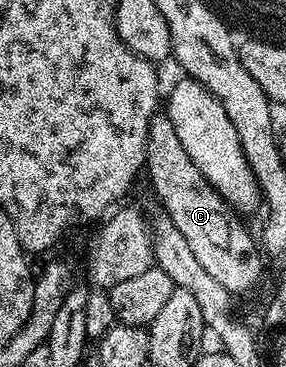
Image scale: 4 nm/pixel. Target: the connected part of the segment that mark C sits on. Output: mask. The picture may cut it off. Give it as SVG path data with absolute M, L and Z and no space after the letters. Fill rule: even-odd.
M156 113L150 120L150 132L144 157L146 175L152 181L152 190L161 202L163 213L182 232L186 244L190 244L190 252L198 259L198 264L222 284L234 296L240 296L252 290L260 282L264 274L264 262L261 247L257 239L239 222L231 206L224 197L202 176L198 164L190 160L190 152L182 148L182 140L178 140L178 132L171 118L163 113Z

